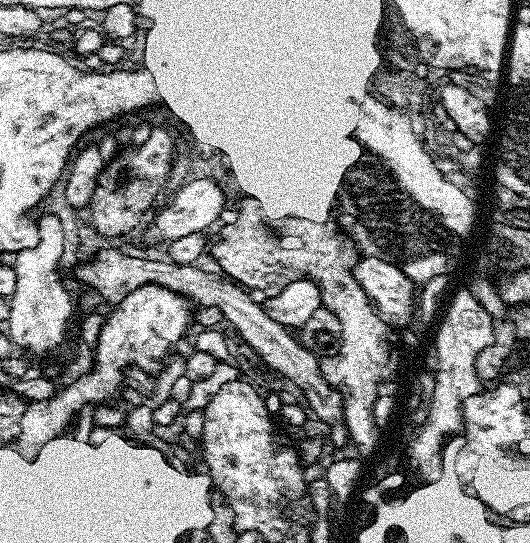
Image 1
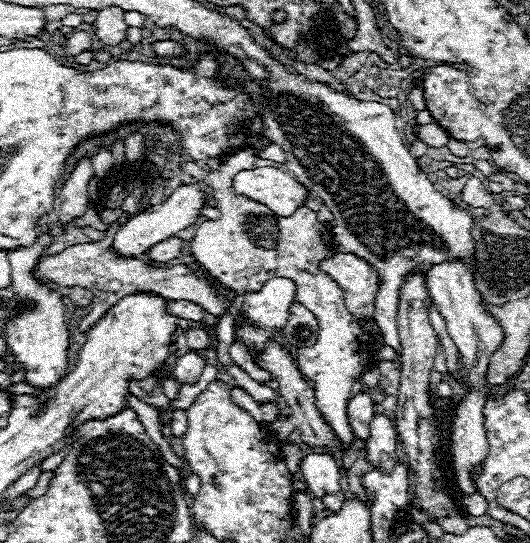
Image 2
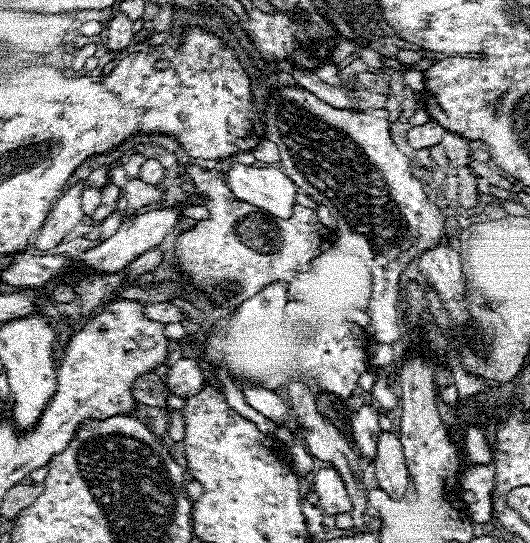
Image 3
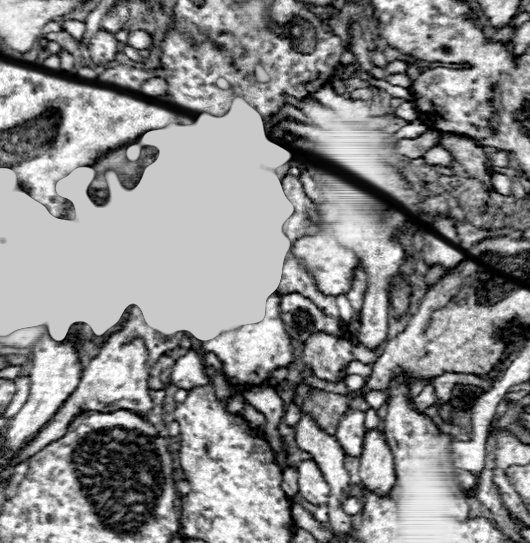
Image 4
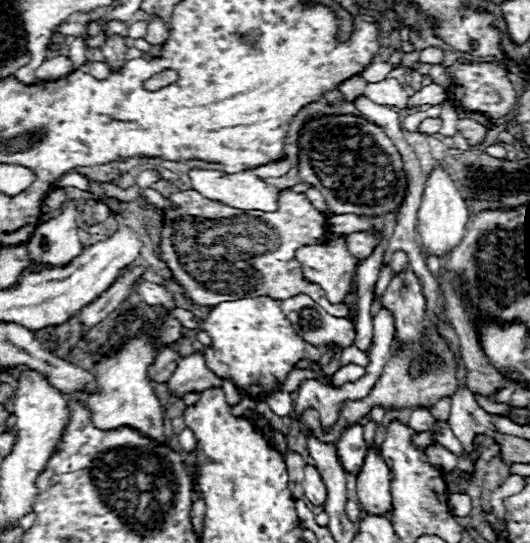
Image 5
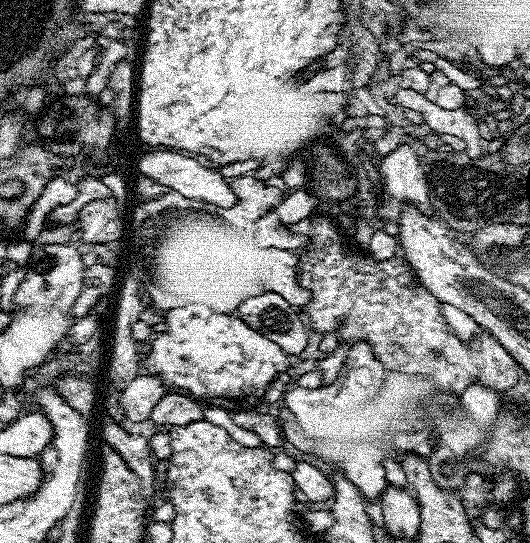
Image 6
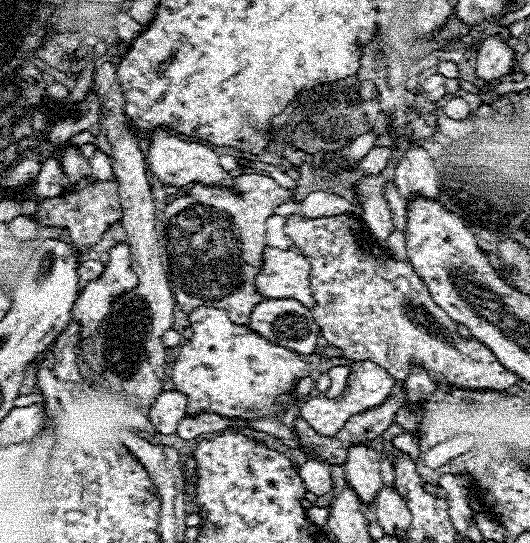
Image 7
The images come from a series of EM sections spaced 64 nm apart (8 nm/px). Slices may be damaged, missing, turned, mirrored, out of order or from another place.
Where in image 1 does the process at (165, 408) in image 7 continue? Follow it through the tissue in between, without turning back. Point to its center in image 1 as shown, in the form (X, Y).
(200, 368)

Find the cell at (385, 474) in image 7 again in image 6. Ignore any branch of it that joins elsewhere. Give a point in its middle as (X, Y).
(394, 472)

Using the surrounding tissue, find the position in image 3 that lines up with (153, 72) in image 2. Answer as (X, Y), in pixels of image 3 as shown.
(157, 66)

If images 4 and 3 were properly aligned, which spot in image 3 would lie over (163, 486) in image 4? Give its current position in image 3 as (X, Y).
(174, 496)

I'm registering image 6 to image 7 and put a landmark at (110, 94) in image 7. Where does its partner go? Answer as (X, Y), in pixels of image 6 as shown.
(122, 103)

